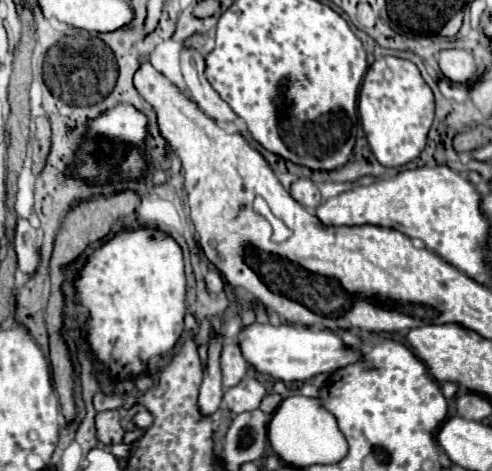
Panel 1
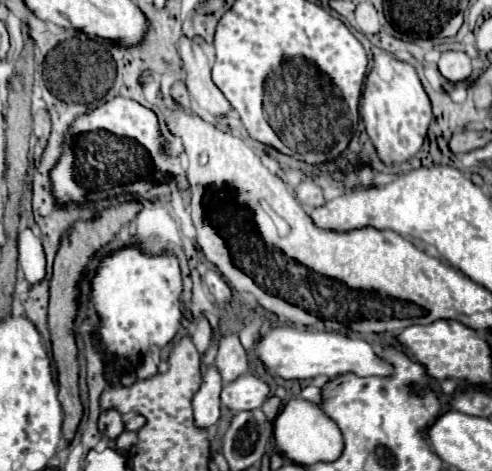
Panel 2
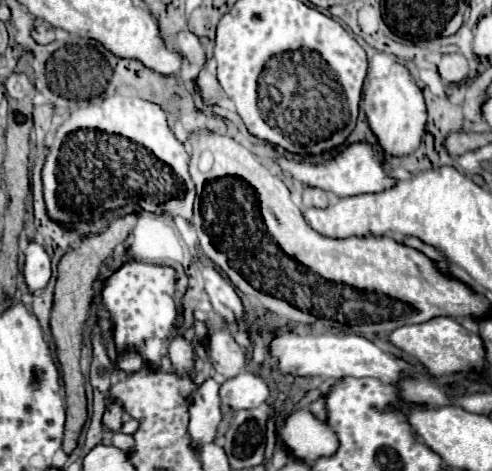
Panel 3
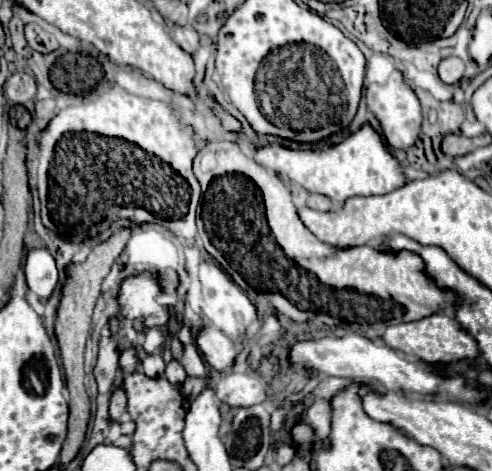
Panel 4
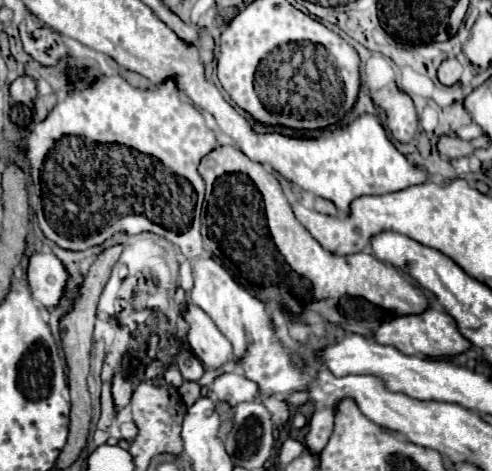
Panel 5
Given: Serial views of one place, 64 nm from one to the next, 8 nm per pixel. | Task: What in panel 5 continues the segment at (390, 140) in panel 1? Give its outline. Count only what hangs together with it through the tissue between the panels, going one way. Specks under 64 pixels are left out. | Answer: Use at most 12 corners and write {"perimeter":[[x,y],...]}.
{"perimeter":[[392,82],[372,92],[388,114],[388,132],[414,138],[418,118],[408,94]]}

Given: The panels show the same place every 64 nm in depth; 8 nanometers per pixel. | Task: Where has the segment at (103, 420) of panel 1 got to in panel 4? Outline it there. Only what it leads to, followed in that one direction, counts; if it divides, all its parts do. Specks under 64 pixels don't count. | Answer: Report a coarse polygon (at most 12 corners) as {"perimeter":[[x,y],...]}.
{"perimeter":[[118,386],[110,400],[110,418],[118,422],[128,402],[124,388]]}

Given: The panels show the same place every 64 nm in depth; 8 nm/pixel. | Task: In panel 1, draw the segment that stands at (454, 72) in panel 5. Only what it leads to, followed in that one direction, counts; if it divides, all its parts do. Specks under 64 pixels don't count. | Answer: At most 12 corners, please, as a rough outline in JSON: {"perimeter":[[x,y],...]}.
{"perimeter":[[442,50],[440,70],[452,82],[476,74],[468,50]]}

